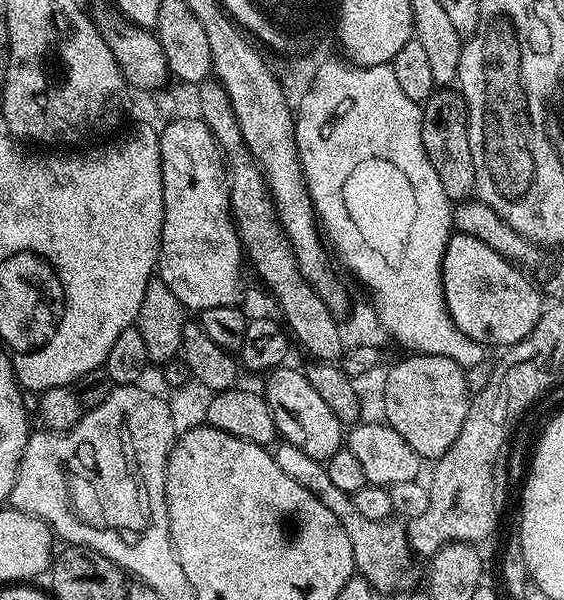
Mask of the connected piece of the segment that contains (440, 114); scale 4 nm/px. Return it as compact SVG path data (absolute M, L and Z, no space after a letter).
M438 88L426 99L422 106L422 143L448 197L451 200L469 199L475 193L476 172L468 144L468 108L457 89Z

